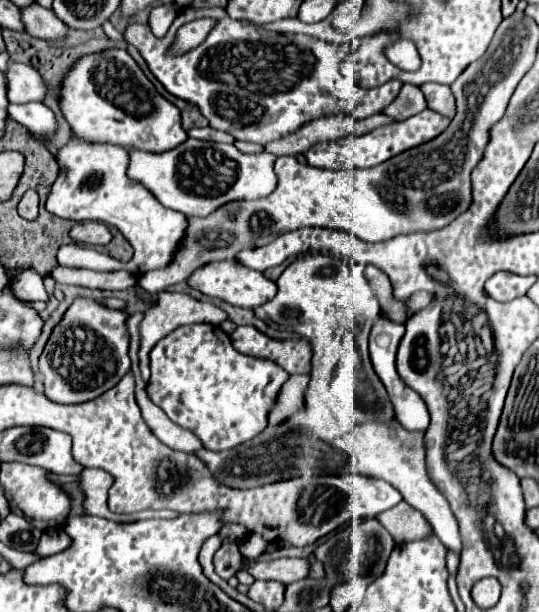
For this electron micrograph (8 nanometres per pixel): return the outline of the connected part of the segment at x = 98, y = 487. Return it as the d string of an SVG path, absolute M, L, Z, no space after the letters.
M82 469L82 473L78 475L78 483L84 493L84 513L112 519L118 523L130 523L130 521L144 519L144 515L114 515L108 509L106 499L108 499L108 487L112 485L110 481L112 477L102 469Z

